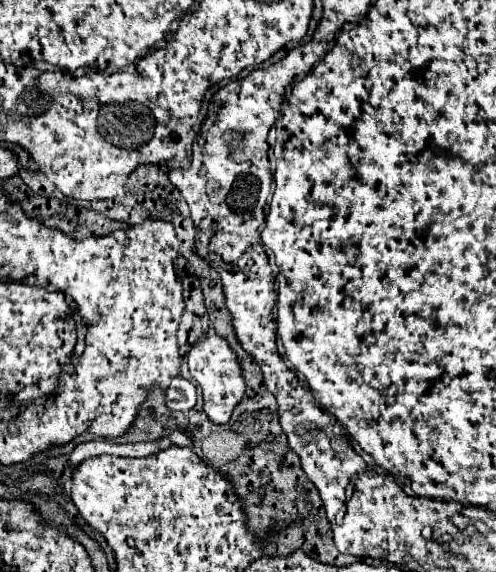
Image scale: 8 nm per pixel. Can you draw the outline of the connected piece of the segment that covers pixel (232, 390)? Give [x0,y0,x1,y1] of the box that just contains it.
[188,331,246,423]

